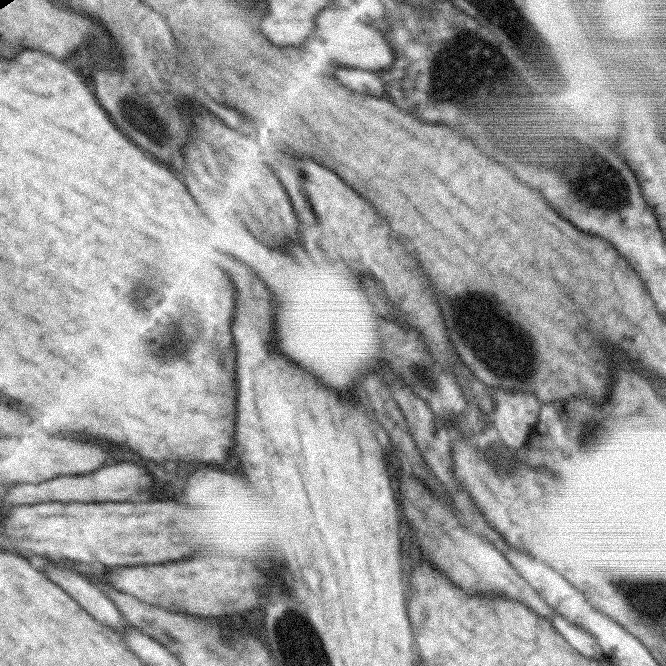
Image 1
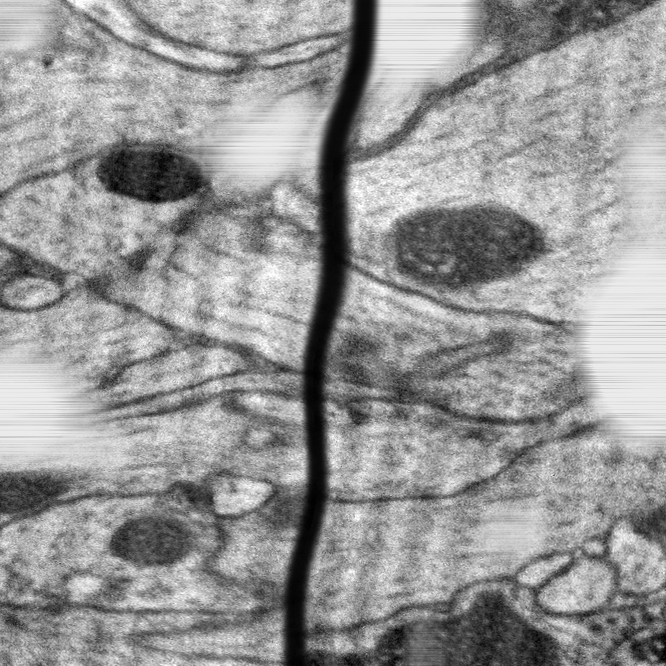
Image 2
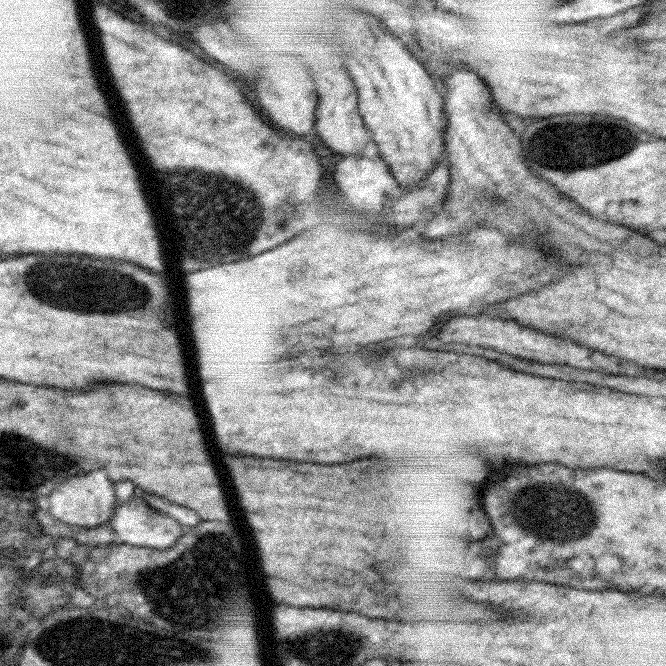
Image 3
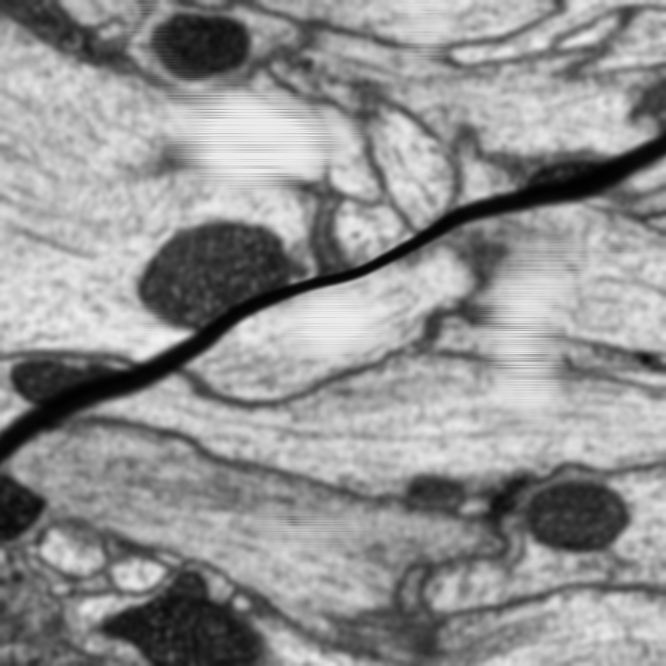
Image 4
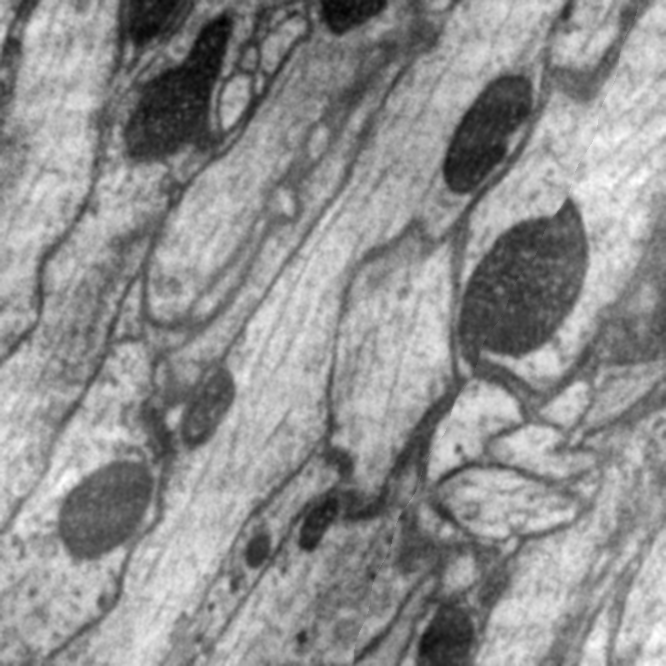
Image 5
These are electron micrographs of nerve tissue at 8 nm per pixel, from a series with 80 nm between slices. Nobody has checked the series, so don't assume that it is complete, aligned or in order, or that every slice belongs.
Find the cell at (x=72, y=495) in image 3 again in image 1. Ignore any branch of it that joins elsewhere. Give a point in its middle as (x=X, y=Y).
(x=295, y=0)

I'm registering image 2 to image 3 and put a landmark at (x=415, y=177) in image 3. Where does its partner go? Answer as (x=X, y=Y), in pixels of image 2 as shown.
(x=307, y=206)

